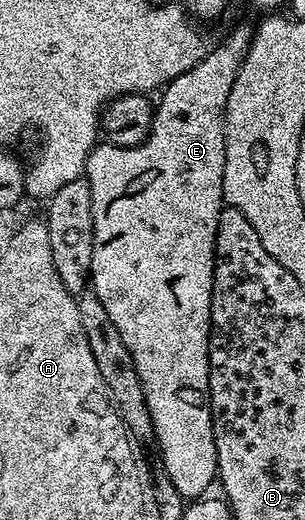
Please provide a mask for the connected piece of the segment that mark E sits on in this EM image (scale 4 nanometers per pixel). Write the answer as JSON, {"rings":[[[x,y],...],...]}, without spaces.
{"rings":[[[240,25],[213,53],[199,58],[194,68],[163,86],[152,114],[152,129],[148,138],[140,145],[118,147],[107,143],[97,144],[88,155],[86,180],[92,192],[92,210],[94,211],[94,255],[92,256],[92,272],[90,274],[91,292],[102,299],[102,307],[110,314],[114,327],[118,327],[118,335],[122,335],[122,343],[126,343],[126,351],[134,359],[134,367],[138,371],[138,379],[144,388],[146,407],[152,424],[154,445],[160,448],[160,461],[164,473],[174,483],[174,487],[185,499],[200,499],[209,492],[208,489],[217,480],[216,464],[218,455],[214,447],[214,431],[212,430],[212,404],[208,401],[208,334],[212,332],[212,272],[216,266],[216,228],[220,218],[220,210],[225,208],[222,191],[222,175],[224,174],[224,108],[230,95],[230,87],[234,87],[234,79],[252,46],[253,26]]]}

